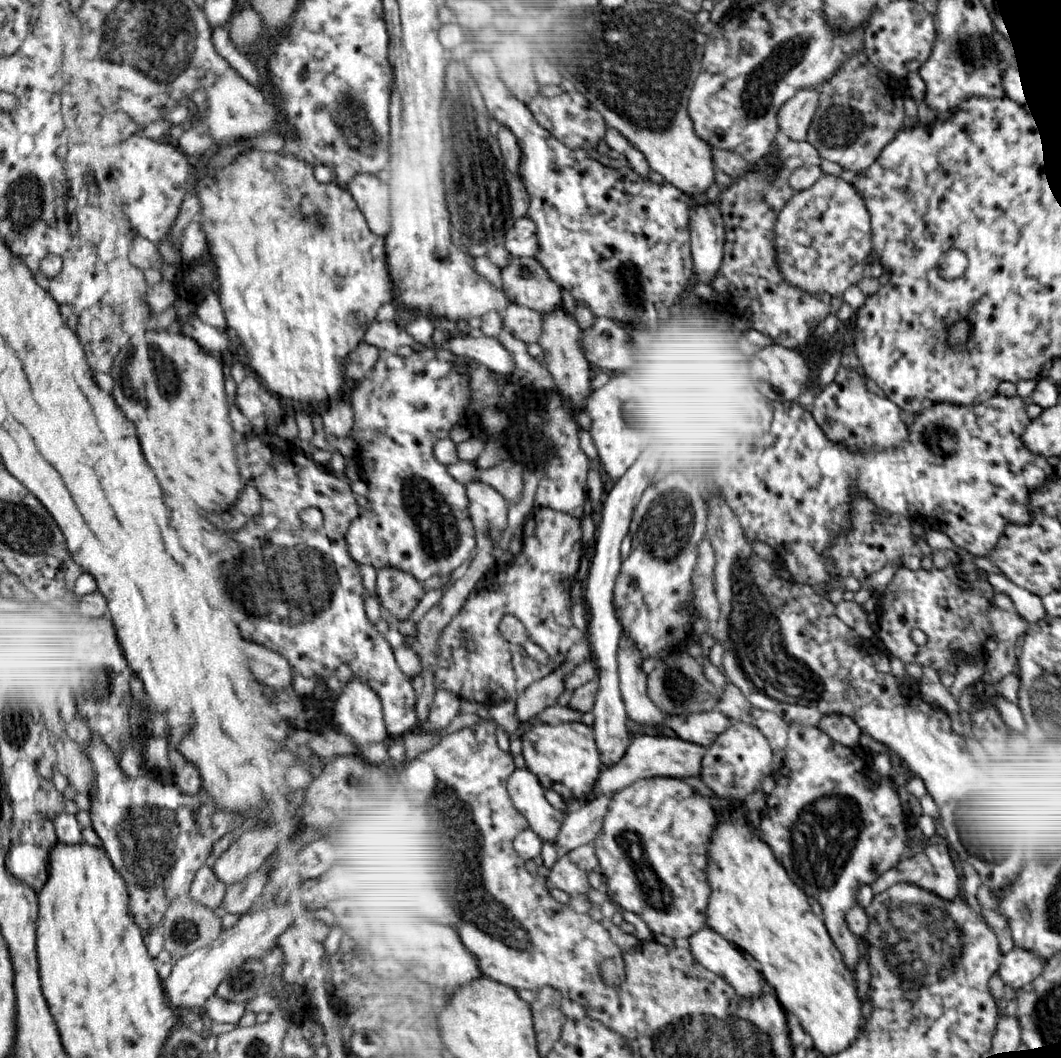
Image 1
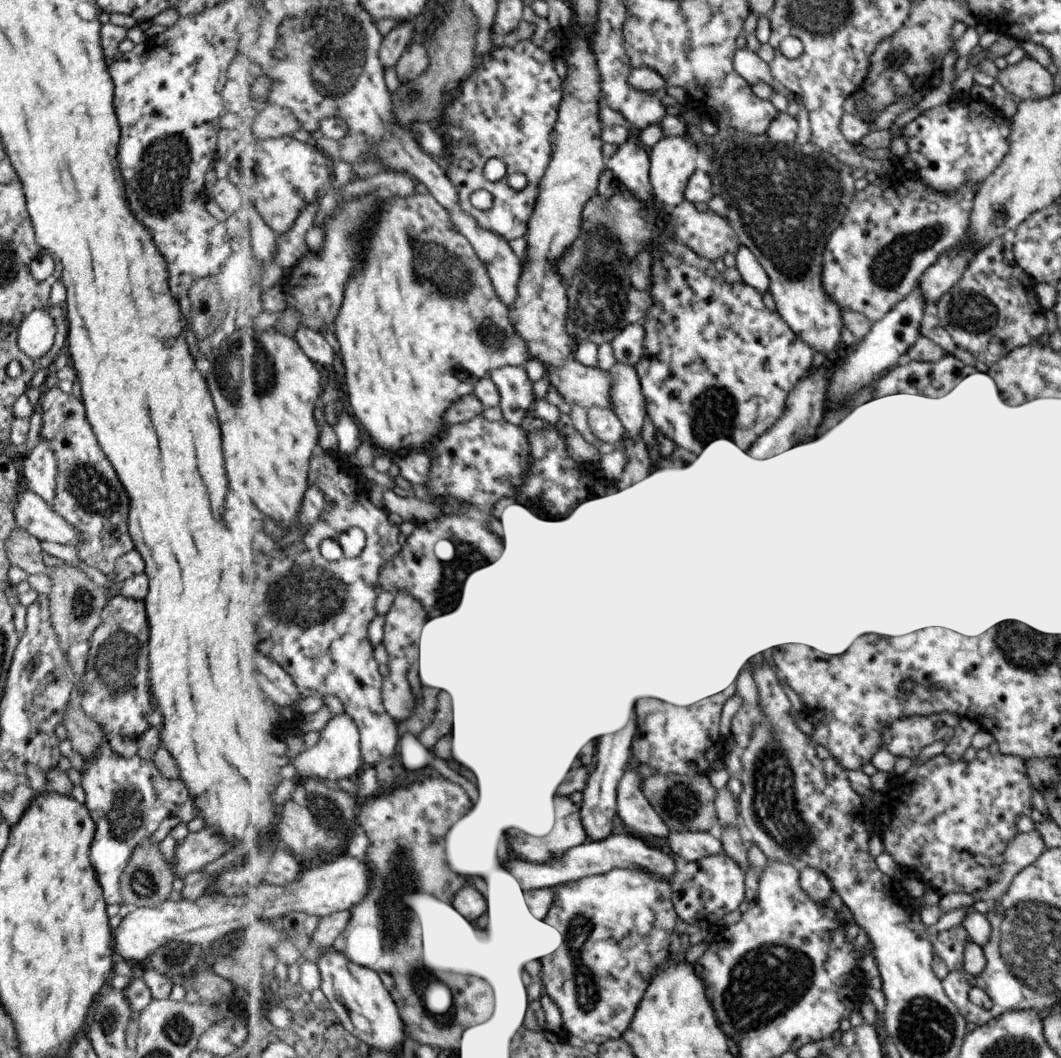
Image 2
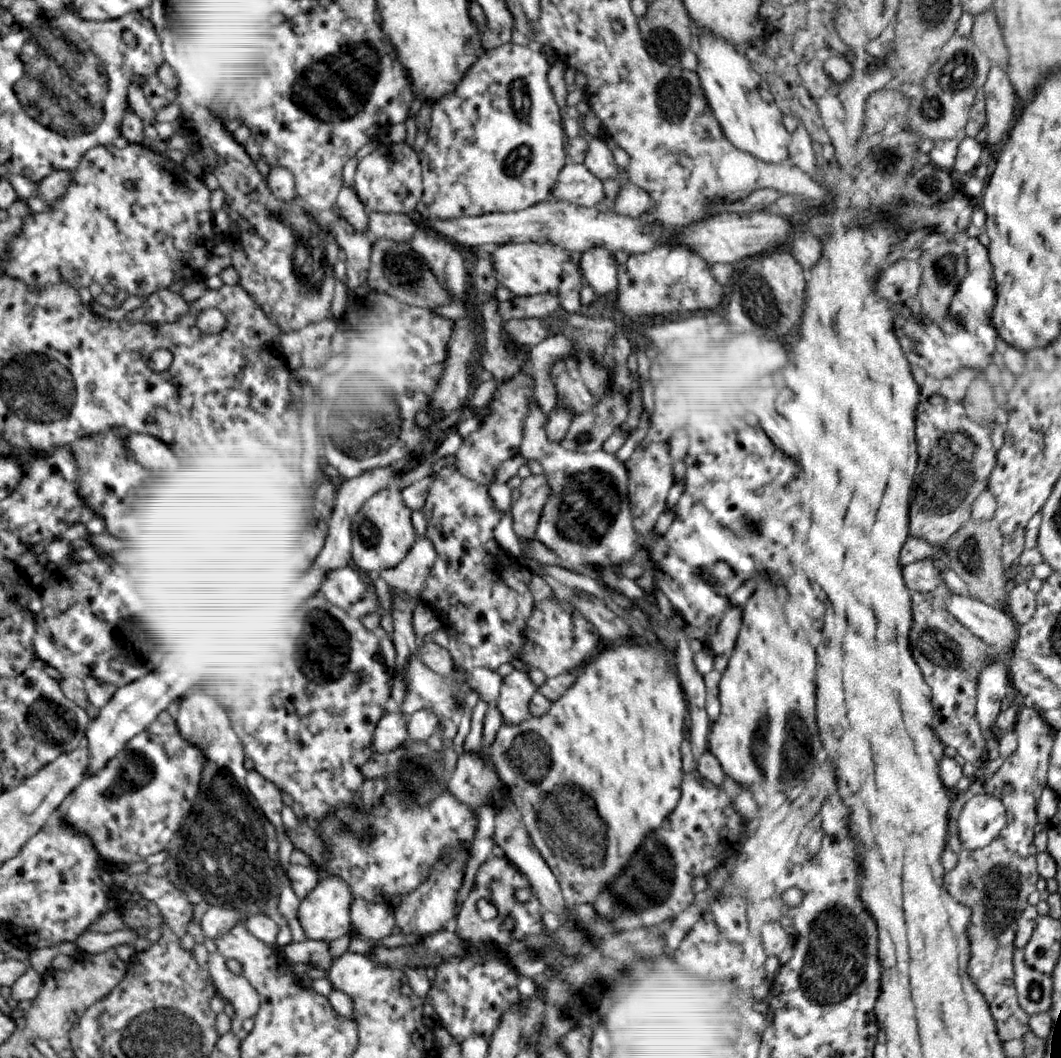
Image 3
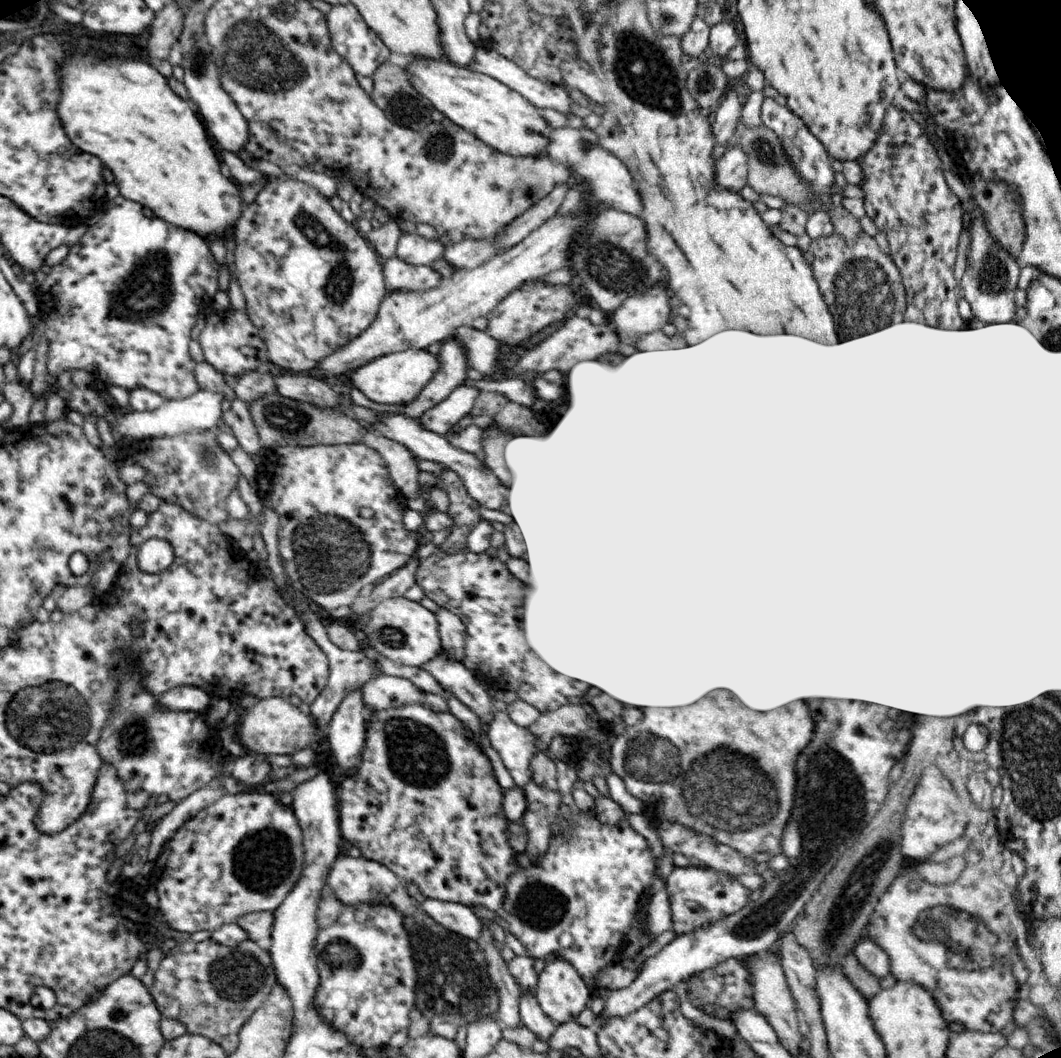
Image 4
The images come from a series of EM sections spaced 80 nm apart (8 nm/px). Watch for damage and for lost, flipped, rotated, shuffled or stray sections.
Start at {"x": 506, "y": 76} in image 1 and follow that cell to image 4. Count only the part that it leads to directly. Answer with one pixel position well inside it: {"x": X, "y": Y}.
{"x": 559, "y": 992}

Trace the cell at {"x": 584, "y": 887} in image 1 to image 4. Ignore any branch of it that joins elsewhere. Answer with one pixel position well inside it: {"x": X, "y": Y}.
{"x": 412, "y": 249}

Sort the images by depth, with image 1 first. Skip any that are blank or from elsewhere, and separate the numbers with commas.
1, 2, 3, 4

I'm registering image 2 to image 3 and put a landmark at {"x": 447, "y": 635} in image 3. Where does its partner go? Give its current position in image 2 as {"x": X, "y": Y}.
{"x": 589, "y": 449}

